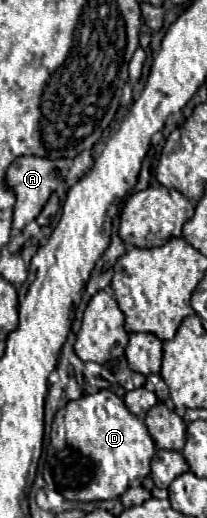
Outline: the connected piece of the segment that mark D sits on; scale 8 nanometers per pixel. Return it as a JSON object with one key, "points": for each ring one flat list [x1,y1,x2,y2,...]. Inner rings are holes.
{"points":[[100,390,96,394,72,400,62,410,56,412,54,424,52,424,50,448,46,450,44,480,48,488,54,488,66,500,82,500,82,502,112,500,122,496,128,488,142,484,142,480,150,472,150,460,154,452,156,452,156,446,146,424,138,420,132,412,128,412,122,398,118,398,110,390]]}

